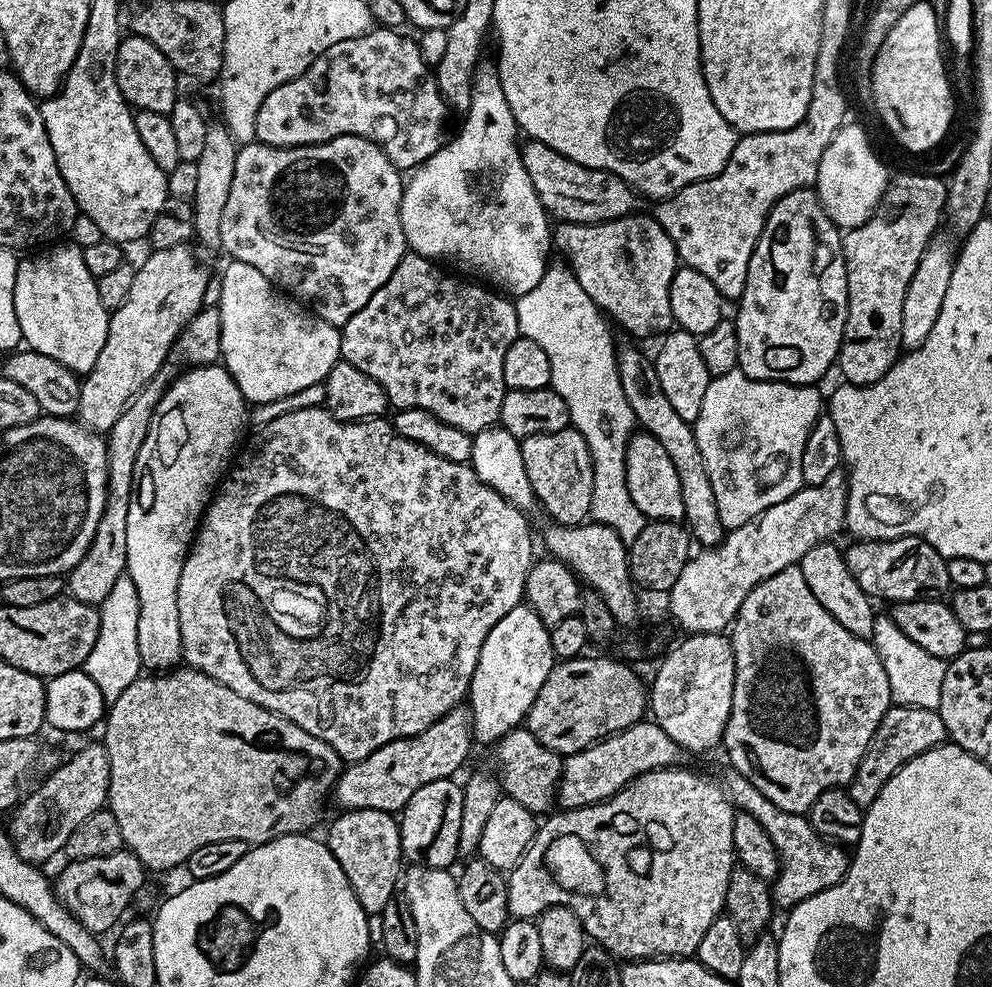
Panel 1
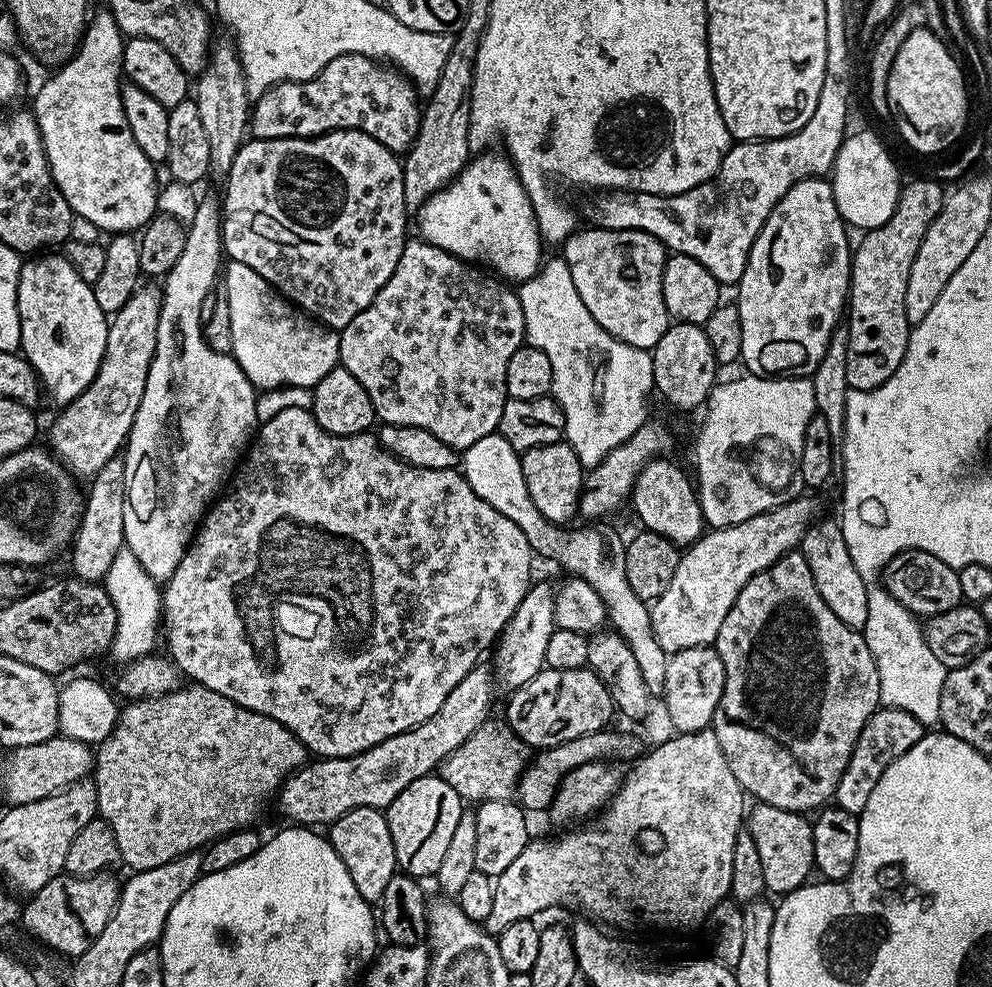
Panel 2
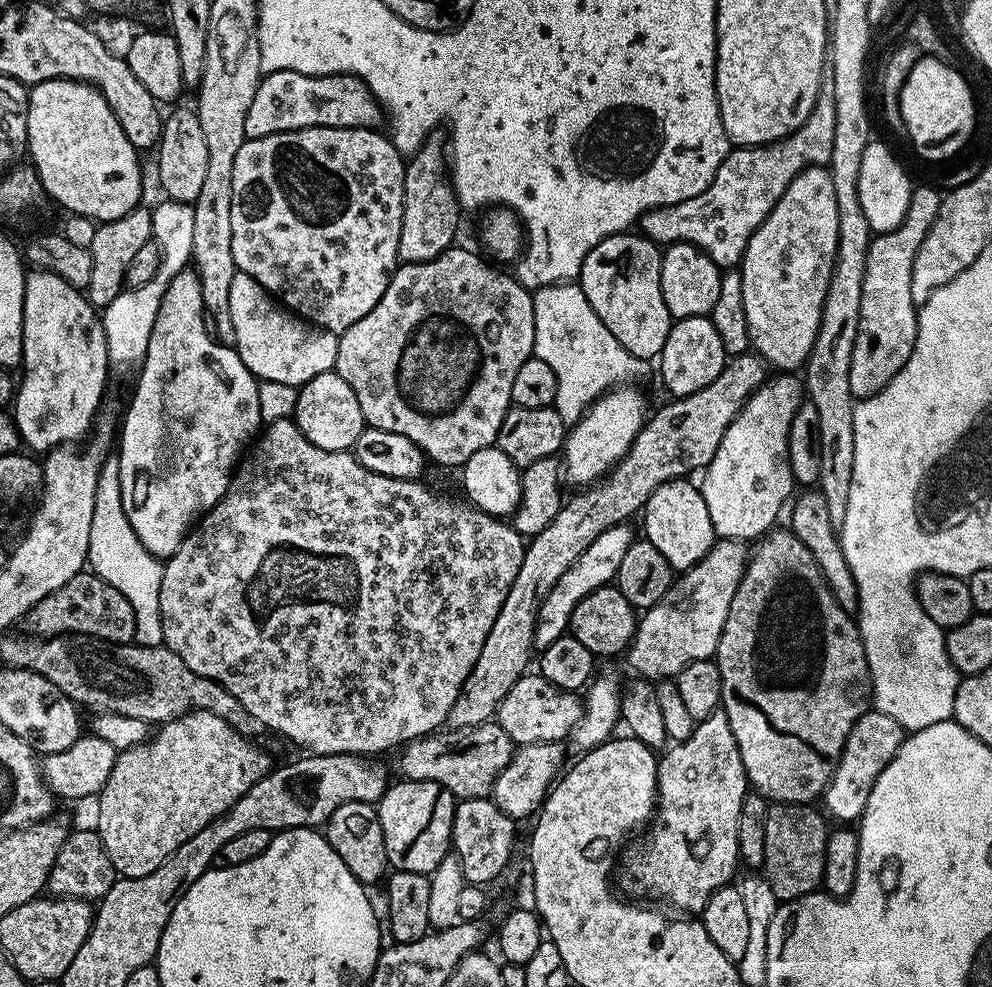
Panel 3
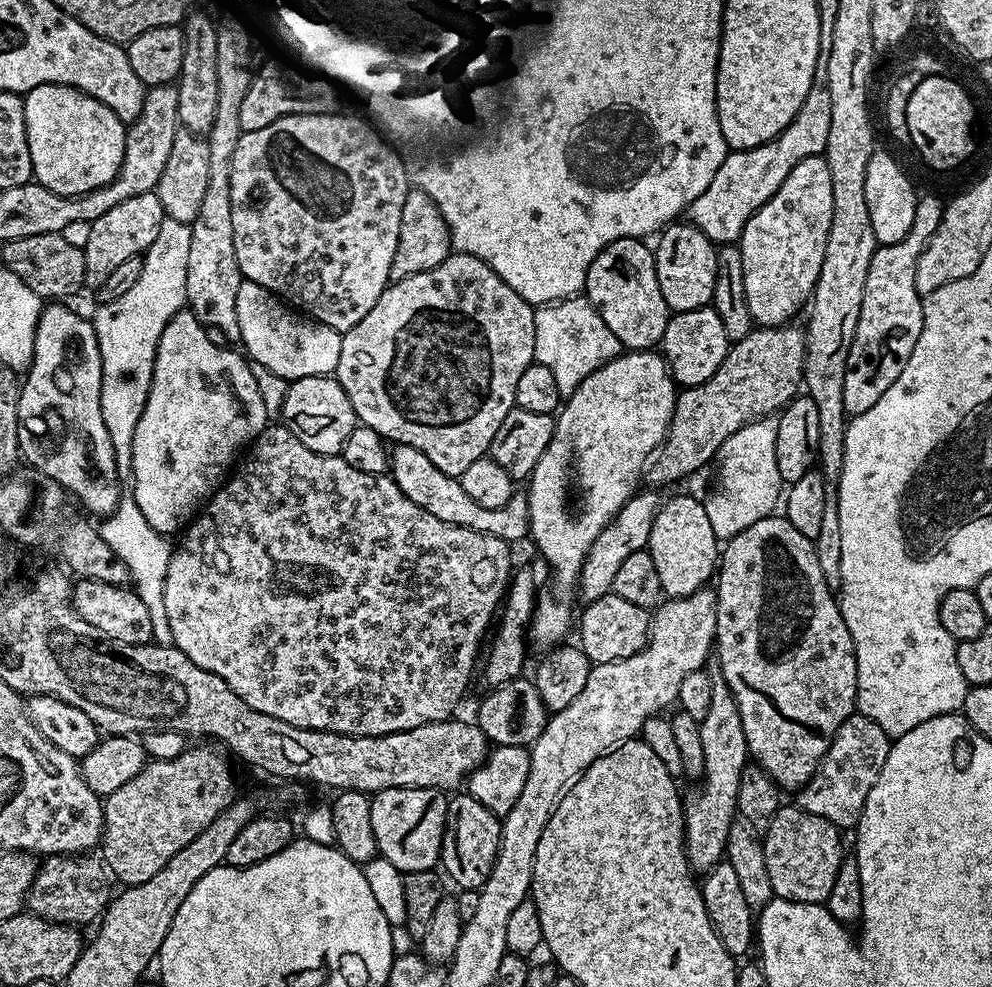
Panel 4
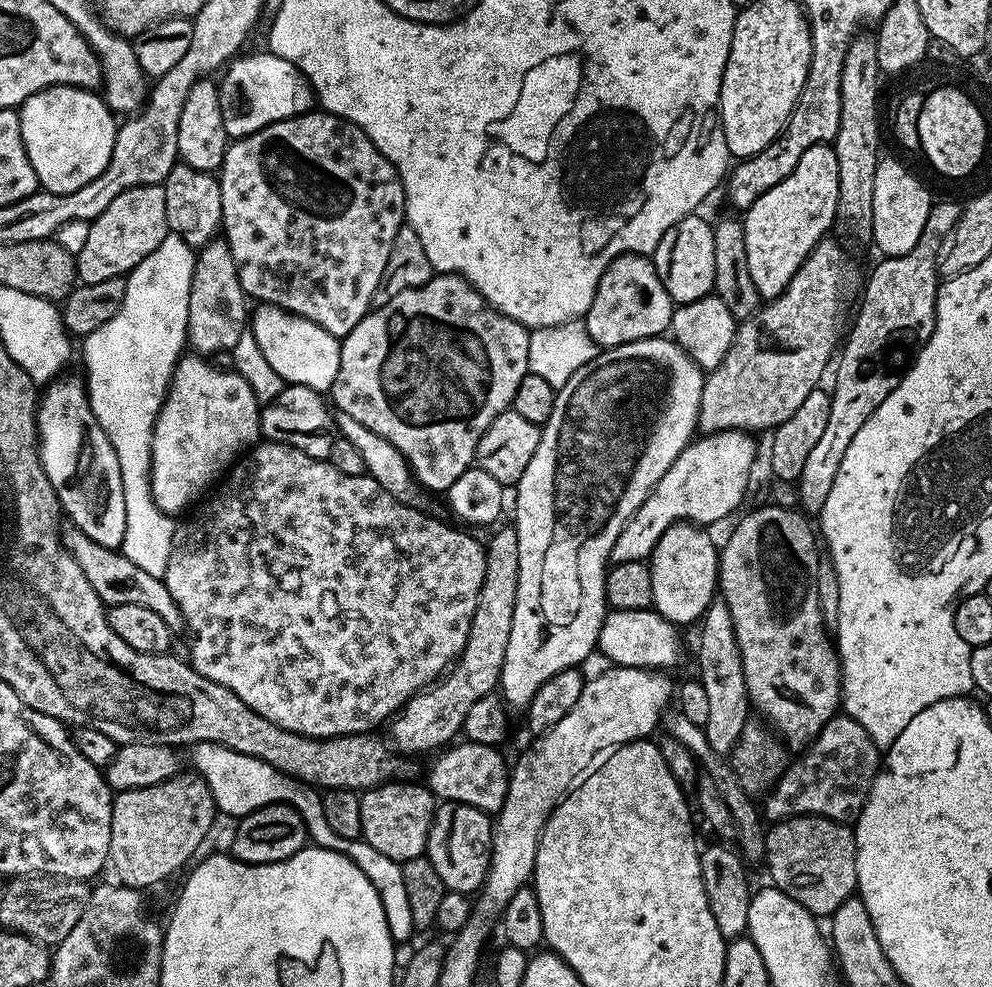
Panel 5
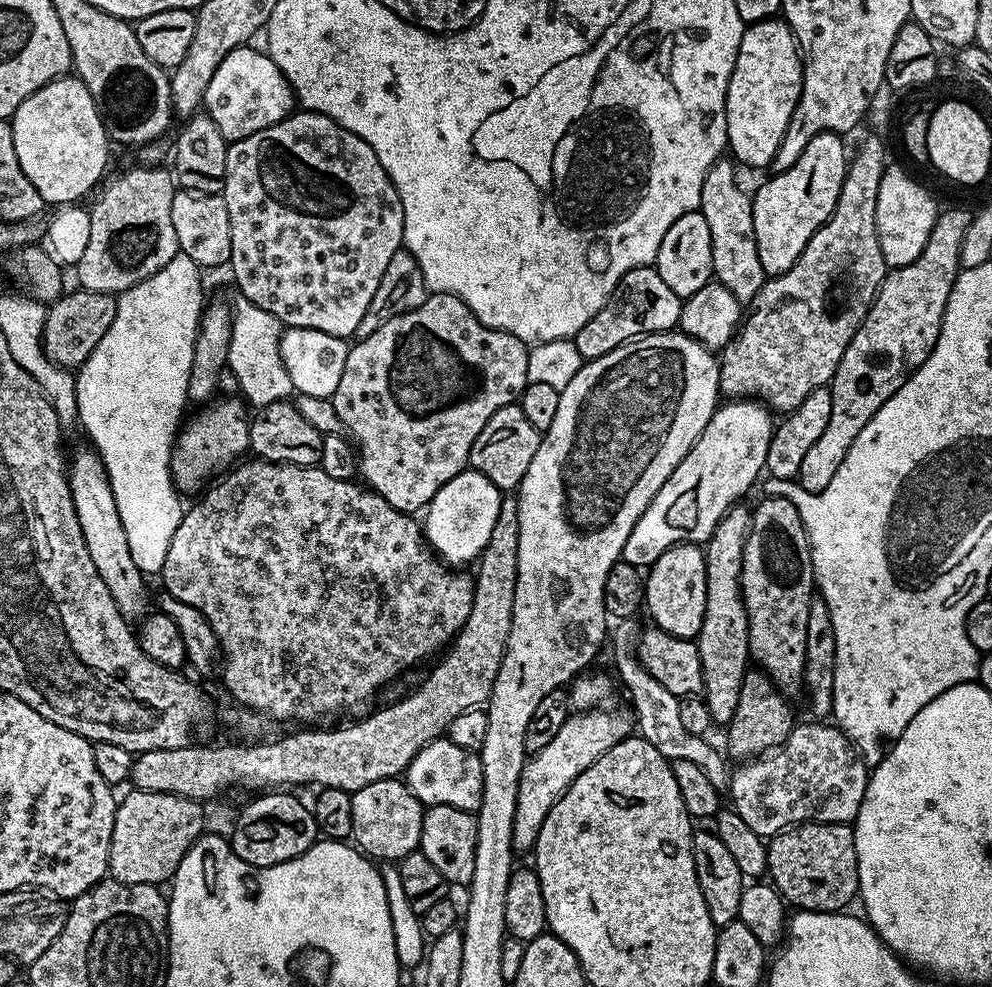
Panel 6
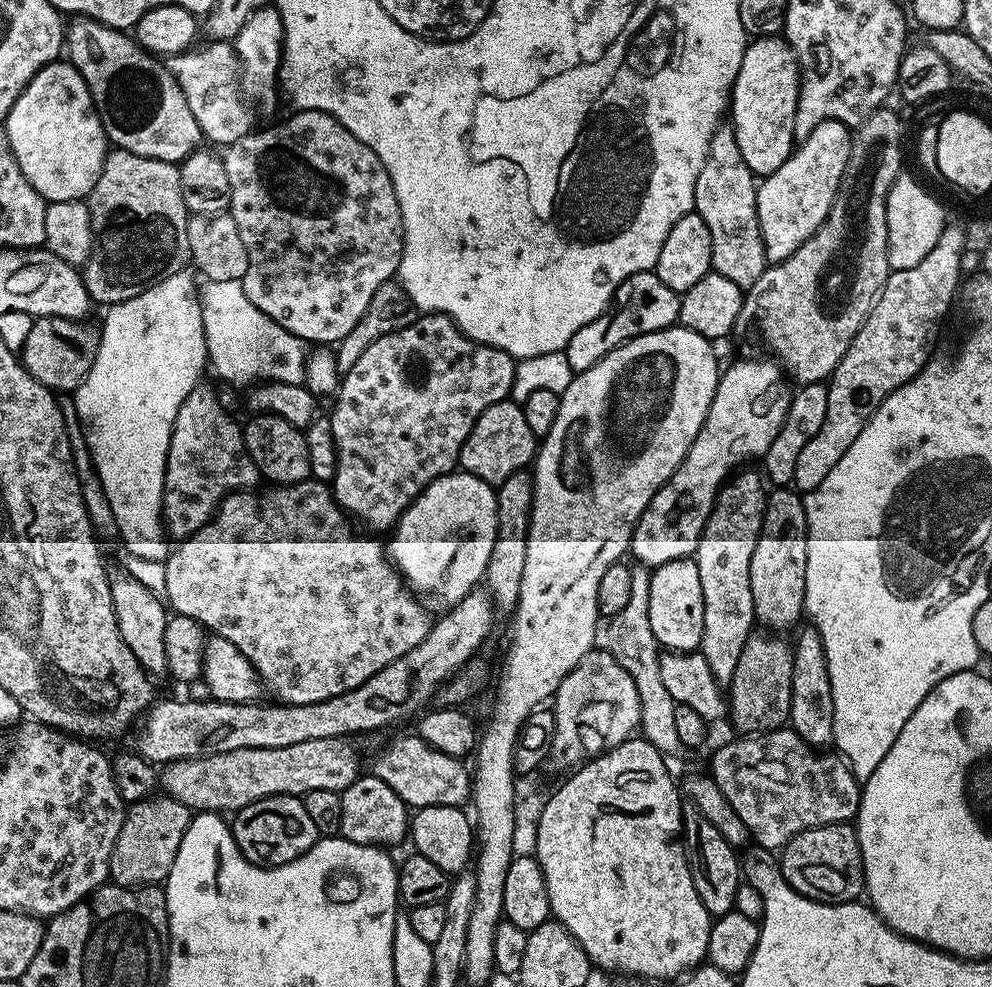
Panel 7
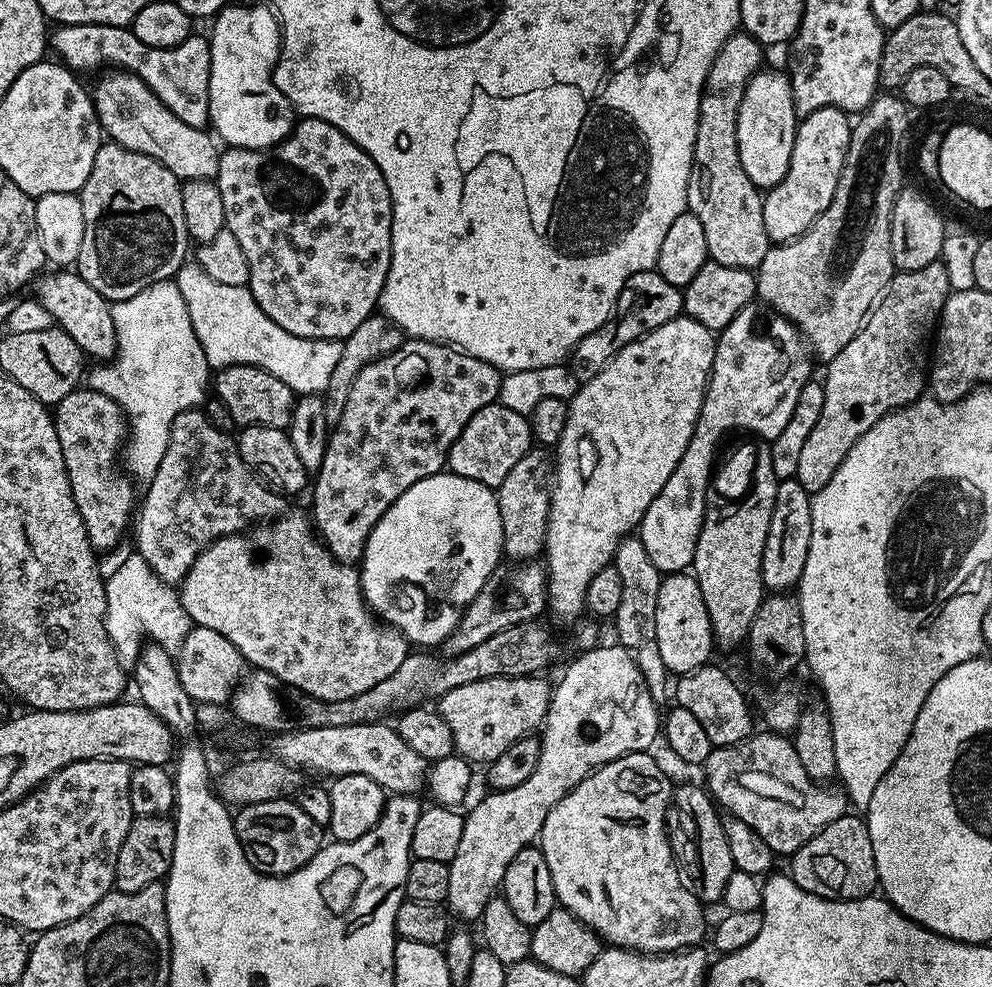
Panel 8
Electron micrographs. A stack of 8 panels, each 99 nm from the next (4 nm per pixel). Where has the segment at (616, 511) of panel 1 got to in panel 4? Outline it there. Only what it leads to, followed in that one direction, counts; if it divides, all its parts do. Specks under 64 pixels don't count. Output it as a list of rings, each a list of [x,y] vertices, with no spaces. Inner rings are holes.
[[[583,295],[569,297],[552,305],[541,305],[535,312],[535,354],[533,359],[548,365],[557,379],[561,397],[572,396],[580,383],[594,370],[621,355],[620,339],[602,322],[602,318]]]

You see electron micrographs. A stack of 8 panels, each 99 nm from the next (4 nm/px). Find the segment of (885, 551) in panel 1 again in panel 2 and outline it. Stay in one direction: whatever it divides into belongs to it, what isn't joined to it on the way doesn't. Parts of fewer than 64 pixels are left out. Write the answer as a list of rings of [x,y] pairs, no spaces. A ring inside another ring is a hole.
[[[906,550],[899,552],[891,562],[884,567],[882,586],[906,610],[910,610],[917,618],[927,618],[946,614],[946,610],[960,607],[964,600],[962,586],[958,582],[958,571],[950,567],[942,558],[934,558],[926,550]]]

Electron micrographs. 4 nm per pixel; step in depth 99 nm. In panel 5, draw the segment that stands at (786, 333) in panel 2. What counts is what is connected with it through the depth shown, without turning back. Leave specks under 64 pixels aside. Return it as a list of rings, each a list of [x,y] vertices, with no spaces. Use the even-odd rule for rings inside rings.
[[[832,144],[810,146],[798,166],[778,186],[766,190],[743,213],[744,233],[746,234],[746,260],[750,266],[750,276],[758,294],[765,301],[770,301],[786,290],[786,286],[796,277],[802,262],[818,247],[820,241],[829,235],[828,232],[837,223],[836,207],[838,206],[838,154]]]

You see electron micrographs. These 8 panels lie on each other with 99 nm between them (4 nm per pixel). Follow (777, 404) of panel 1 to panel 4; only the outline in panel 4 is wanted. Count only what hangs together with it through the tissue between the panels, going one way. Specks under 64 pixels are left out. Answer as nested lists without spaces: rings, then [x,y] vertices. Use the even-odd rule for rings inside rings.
[[[771,415],[762,416],[758,420],[751,420],[748,424],[744,424],[734,434],[730,434],[730,438],[726,438],[726,442],[721,446],[718,463],[715,465],[715,468],[717,467],[716,485],[704,500],[704,509],[710,518],[710,527],[714,529],[717,541],[733,540],[742,530],[746,530],[746,526],[754,526],[754,522],[773,515],[777,511],[782,500],[782,481],[778,474],[778,454],[776,453],[777,442],[778,419],[775,415]]]

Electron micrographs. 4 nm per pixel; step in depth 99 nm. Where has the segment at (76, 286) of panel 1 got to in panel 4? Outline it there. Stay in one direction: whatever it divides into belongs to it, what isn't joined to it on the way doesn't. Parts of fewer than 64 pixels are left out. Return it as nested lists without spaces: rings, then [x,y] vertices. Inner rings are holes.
[[[52,302],[41,311],[40,321],[36,327],[36,337],[34,338],[34,358],[32,364],[28,367],[26,375],[23,377],[20,385],[20,397],[18,398],[18,446],[20,454],[25,465],[36,468],[43,474],[54,478],[69,497],[72,496],[88,512],[93,512],[99,518],[107,518],[112,515],[113,510],[120,500],[122,491],[122,481],[116,472],[116,463],[114,462],[114,446],[110,442],[110,434],[106,431],[106,422],[102,422],[102,354],[100,353],[100,343],[96,337],[96,326],[91,319],[79,316],[76,312],[71,312],[67,308],[67,303]]]

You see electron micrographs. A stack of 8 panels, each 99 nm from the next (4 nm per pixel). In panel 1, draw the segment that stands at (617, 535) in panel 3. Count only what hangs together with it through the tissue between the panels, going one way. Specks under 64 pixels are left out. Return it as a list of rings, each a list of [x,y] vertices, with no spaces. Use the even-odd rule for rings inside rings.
[[[527,603],[514,606],[514,610],[486,634],[468,687],[466,707],[477,745],[495,745],[506,733],[527,721],[530,706],[534,706],[534,698],[538,698],[538,690],[542,690],[542,682],[546,682],[556,663],[558,657],[550,646],[549,625],[544,624]]]

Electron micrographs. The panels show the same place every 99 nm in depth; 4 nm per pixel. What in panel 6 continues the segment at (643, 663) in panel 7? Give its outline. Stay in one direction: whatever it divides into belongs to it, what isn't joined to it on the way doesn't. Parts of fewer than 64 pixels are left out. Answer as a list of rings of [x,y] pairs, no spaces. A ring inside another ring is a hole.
[[[629,618],[626,620],[616,620],[614,627],[611,629],[610,632],[610,648],[612,644],[612,656],[614,659],[616,659],[616,672],[615,675],[618,677],[620,675],[620,680],[622,683],[624,683],[624,688],[626,691],[628,691],[628,696],[630,699],[632,699],[632,705],[630,705],[631,711],[634,713],[634,724],[635,727],[638,729],[639,735],[643,736],[644,740],[646,742],[650,742],[650,746],[654,746],[654,750],[658,750],[663,754],[666,759],[668,759],[670,762],[673,760],[685,760],[686,762],[695,762],[700,769],[704,771],[706,774],[707,780],[710,781],[711,784],[715,786],[715,788],[721,792],[721,794],[727,793],[729,789],[732,787],[732,772],[730,771],[730,767],[728,768],[729,761],[726,759],[725,753],[723,751],[720,752],[718,749],[715,748],[714,745],[711,744],[711,739],[702,737],[702,736],[695,736],[694,734],[690,734],[690,730],[685,730],[683,723],[682,723],[682,717],[680,715],[680,702],[681,697],[675,696],[674,694],[670,694],[670,690],[666,690],[666,686],[662,686],[662,682],[658,682],[658,678],[654,678],[650,673],[648,673],[645,668],[642,666],[642,662],[639,660],[639,658],[636,656],[636,641],[640,639],[640,633],[642,631],[642,624],[639,624],[639,619],[636,618]]]

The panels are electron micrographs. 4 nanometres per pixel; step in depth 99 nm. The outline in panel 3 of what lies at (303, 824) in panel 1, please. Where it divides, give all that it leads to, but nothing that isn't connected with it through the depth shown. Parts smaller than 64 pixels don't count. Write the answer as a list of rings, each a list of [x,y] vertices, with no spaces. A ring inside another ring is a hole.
[[[187,712],[177,720],[159,725],[143,744],[125,748],[117,755],[114,770],[110,772],[110,778],[106,778],[106,786],[98,797],[100,805],[96,808],[94,828],[100,833],[106,854],[110,854],[110,862],[114,862],[114,870],[123,879],[142,878],[158,870],[182,842],[190,842],[202,826],[234,806],[254,782],[272,771],[274,761],[248,739],[252,738],[218,718],[218,714]]]

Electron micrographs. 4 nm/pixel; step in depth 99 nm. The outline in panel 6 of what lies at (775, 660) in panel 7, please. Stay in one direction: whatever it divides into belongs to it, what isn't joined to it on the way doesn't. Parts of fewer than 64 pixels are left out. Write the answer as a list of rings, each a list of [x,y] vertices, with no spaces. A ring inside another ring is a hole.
[[[749,670],[742,678],[742,694],[738,694],[738,706],[734,706],[734,714],[726,726],[727,755],[733,761],[747,762],[782,747],[786,738],[790,738],[794,727],[788,700],[789,697],[777,688],[776,683],[764,671]]]

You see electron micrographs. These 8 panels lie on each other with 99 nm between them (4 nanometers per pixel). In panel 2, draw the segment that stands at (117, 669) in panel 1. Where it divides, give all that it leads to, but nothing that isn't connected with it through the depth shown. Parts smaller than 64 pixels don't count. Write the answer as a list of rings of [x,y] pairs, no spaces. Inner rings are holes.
[[[123,550],[114,558],[102,583],[118,614],[110,656],[119,662],[127,662],[153,655],[157,651],[156,635],[159,637],[162,632],[162,592],[157,581],[152,580],[146,570],[142,570],[142,562],[138,562],[132,552]]]

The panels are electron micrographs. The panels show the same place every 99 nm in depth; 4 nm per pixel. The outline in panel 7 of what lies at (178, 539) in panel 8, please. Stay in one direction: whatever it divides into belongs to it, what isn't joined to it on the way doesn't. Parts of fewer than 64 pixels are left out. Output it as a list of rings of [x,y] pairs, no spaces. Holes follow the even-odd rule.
[[[201,382],[196,385],[194,390],[190,390],[190,394],[186,394],[186,402],[182,402],[182,406],[178,406],[178,418],[174,418],[174,430],[170,434],[170,450],[166,458],[166,478],[164,479],[164,510],[162,519],[169,537],[187,538],[196,533],[202,526],[206,526],[209,520],[216,515],[220,504],[231,494],[231,492],[247,492],[257,487],[256,483],[261,483],[262,477],[259,470],[254,466],[254,462],[250,458],[250,454],[246,450],[246,442],[244,441],[244,430],[241,421],[236,421],[237,417],[231,412],[227,412],[218,404],[215,398],[215,390],[211,383]]]

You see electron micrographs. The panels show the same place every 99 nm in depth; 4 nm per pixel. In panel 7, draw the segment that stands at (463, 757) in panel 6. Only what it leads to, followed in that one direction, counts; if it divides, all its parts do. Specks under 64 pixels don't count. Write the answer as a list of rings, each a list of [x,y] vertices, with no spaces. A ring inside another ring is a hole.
[[[419,734],[412,736],[400,736],[376,761],[370,768],[371,775],[382,778],[382,782],[386,782],[386,786],[390,786],[394,790],[394,794],[398,794],[398,798],[402,798],[402,802],[408,805],[409,809],[419,810],[426,806],[454,806],[459,808],[469,803],[472,795],[473,777],[470,775],[468,768],[463,759],[450,754],[442,754],[442,750],[434,750],[434,746],[430,746],[425,742]]]

